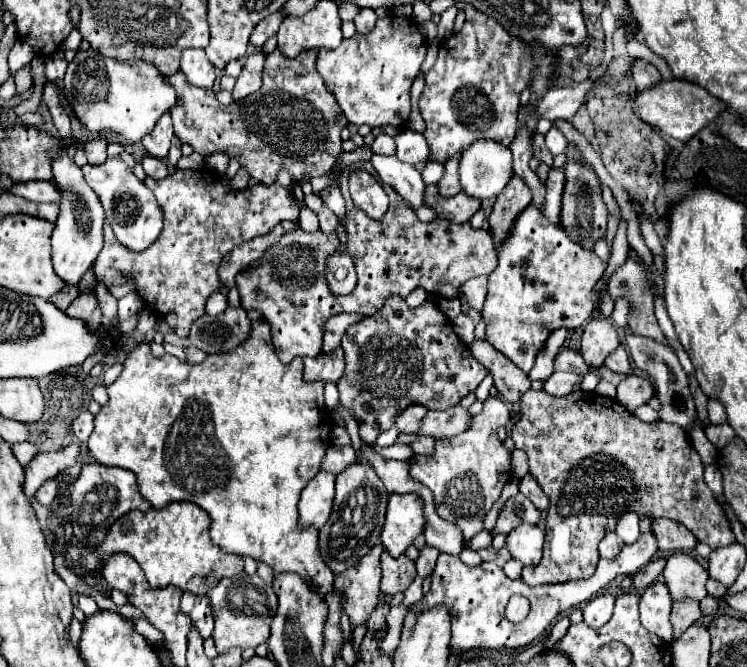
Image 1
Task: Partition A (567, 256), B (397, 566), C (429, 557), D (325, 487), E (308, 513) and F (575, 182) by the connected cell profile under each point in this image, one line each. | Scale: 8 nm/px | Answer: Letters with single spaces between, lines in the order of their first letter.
A
B
C
D E
F

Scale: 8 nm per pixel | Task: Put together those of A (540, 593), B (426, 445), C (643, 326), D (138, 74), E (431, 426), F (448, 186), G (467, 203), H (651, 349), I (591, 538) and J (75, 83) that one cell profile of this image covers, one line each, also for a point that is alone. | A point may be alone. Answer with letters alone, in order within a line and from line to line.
A
B
C
D J
E
F
G
H
I

